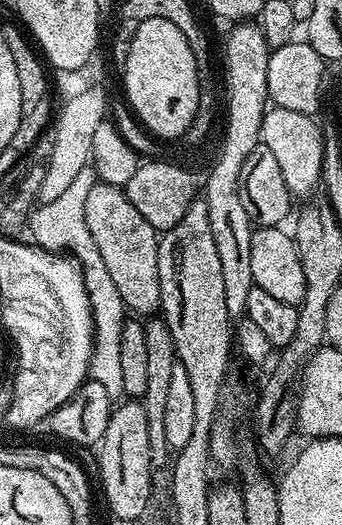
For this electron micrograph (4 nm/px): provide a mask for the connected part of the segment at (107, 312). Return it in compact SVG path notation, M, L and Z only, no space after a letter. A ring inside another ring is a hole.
M83 164L69 188L64 189L60 197L52 202L39 204L30 214L26 231L35 246L46 251L67 253L80 262L84 271L84 284L88 294L88 304L92 310L92 359L88 362L90 378L99 381L113 401L124 395L122 389L122 341L126 308L118 288L106 269L105 262L90 235L86 224L84 205L92 187L98 182L96 169L91 164Z

